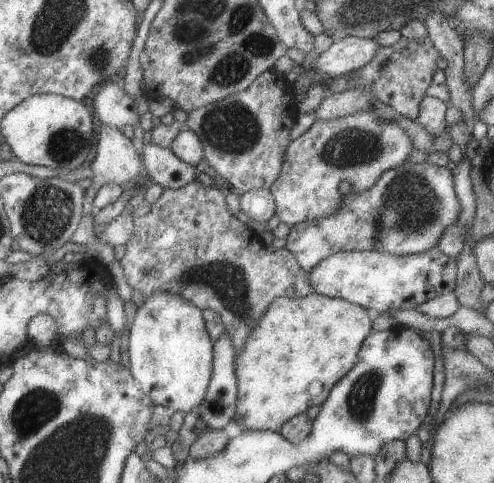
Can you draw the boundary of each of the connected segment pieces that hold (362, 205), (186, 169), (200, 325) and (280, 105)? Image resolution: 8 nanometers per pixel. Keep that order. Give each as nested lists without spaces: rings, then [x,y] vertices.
[[[405,162],[383,172],[371,188],[343,198],[335,214],[291,226],[285,247],[307,273],[319,260],[344,251],[375,251],[411,256],[437,246],[447,226],[456,223],[459,202],[451,170],[429,162]]]
[[[148,142],[143,144],[140,156],[149,179],[163,189],[179,189],[196,180],[196,166],[185,164],[169,148],[161,148],[155,142]]]
[[[153,292],[128,322],[129,373],[154,405],[187,414],[199,406],[212,374],[212,341],[201,314],[179,294]]]
[[[272,68],[259,74],[243,92],[237,92],[187,113],[184,127],[199,138],[208,166],[223,180],[227,180],[239,196],[252,189],[267,190],[279,176],[289,144],[289,131],[298,114],[297,98],[294,94],[294,86]]]

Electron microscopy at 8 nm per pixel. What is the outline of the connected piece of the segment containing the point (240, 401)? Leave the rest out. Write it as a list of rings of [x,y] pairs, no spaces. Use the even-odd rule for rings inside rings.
[[[313,292],[298,298],[275,298],[249,332],[239,354],[234,357],[237,402],[233,421],[241,430],[279,433],[282,423],[313,406],[321,405],[331,388],[355,366],[361,342],[373,332],[372,319],[373,314],[357,304]]]

